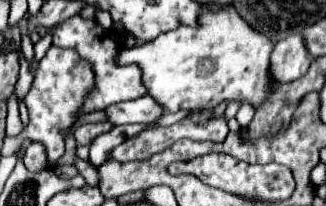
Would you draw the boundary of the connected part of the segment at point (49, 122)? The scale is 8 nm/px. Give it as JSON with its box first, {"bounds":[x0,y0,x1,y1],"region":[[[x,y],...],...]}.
{"bounds":[23,45,93,167],"region":[[[51,45],[43,57],[41,71],[35,73],[33,87],[25,97],[25,103],[29,107],[29,125],[23,131],[25,137],[45,145],[47,163],[51,167],[55,165],[57,159],[61,159],[61,155],[65,151],[63,137],[59,135],[59,131],[67,129],[75,123],[77,109],[91,87],[93,87],[91,65],[87,61],[83,61],[73,49],[61,49],[61,47]]]}

